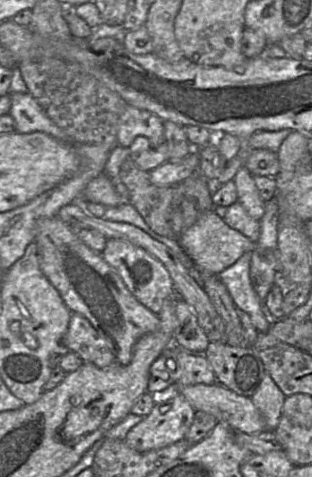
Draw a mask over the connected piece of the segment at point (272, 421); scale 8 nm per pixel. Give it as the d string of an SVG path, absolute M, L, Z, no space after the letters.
M265 372L251 400L263 416L267 430L274 431L278 426L285 397L272 377Z

